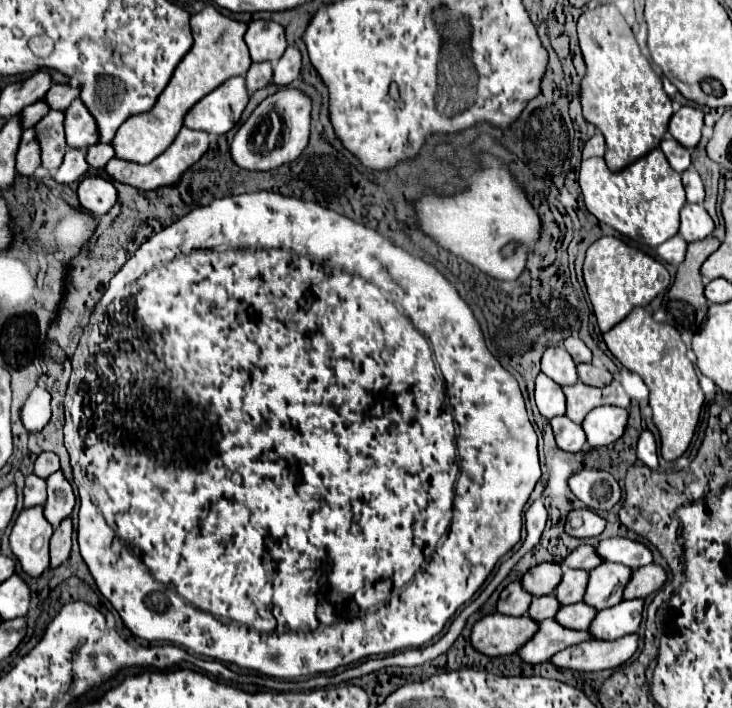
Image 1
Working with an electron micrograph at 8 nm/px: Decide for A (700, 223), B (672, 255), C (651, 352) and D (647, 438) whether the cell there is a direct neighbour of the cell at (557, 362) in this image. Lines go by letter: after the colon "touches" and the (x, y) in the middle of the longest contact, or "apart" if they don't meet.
A: apart
B: apart
C: apart
D: apart

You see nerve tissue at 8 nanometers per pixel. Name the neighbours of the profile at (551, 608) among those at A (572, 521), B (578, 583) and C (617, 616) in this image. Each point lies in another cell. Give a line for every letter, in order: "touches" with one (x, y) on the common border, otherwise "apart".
A: apart
B: touches (556, 599)
C: apart

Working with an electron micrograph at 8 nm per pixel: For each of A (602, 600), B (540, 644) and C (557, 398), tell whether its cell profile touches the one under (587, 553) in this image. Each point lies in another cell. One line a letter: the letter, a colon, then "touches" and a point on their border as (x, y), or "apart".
A: touches (596, 566)
B: apart
C: apart

